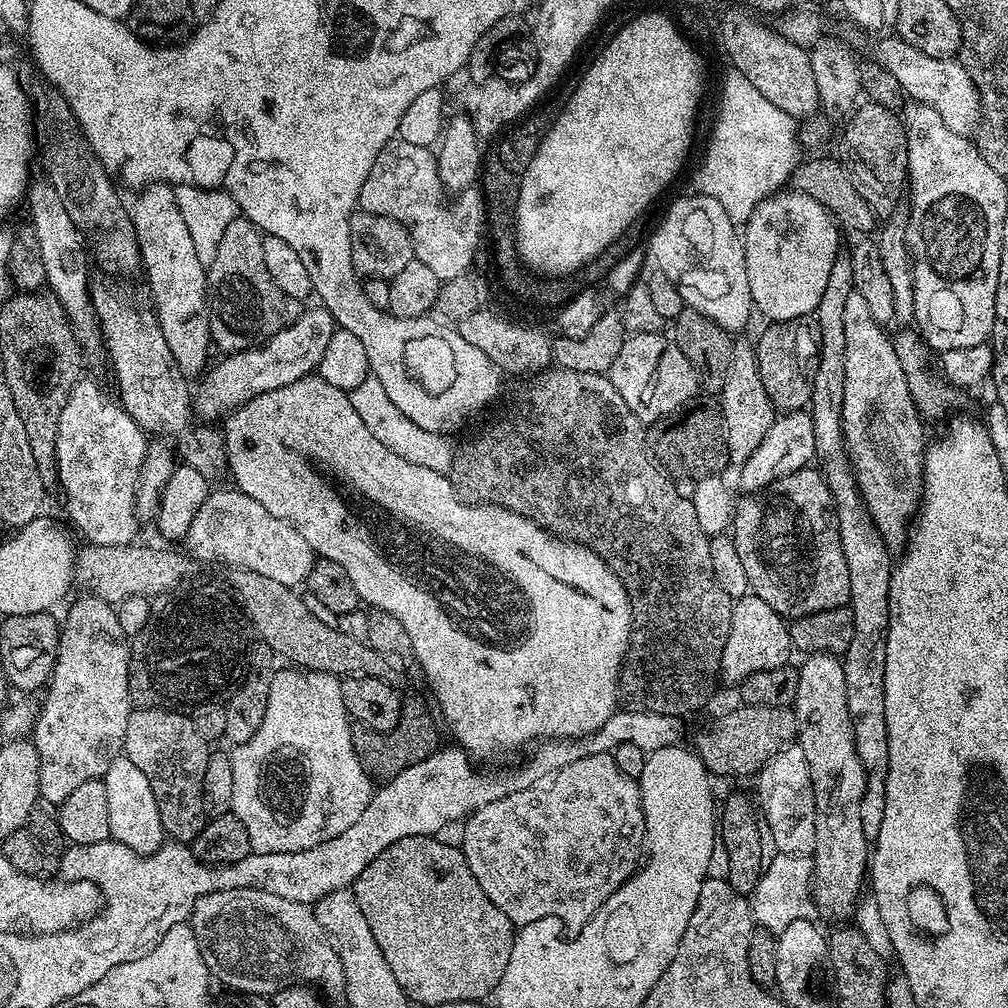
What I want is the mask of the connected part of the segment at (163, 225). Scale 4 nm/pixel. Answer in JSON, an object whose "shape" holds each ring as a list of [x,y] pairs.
{"shape":[[[150,184],[139,189],[137,196],[140,197],[130,204],[130,219],[140,247],[142,273],[152,291],[151,303],[158,326],[162,330],[162,338],[166,338],[166,346],[170,346],[170,354],[174,354],[178,362],[178,370],[182,370],[184,376],[196,378],[209,367],[208,348],[213,347],[206,302],[206,265],[198,262],[198,254],[194,254],[190,230],[186,230],[182,210],[178,210],[175,187]]]}

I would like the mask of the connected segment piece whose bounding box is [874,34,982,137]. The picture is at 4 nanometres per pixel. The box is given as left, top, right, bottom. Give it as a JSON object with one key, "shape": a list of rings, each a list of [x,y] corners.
{"shape":[[[889,34],[876,48],[875,63],[884,71],[898,78],[901,88],[909,97],[913,96],[916,104],[928,104],[938,114],[942,114],[942,122],[954,130],[954,134],[971,137],[980,126],[982,109],[980,91],[972,81],[972,76],[963,63],[956,58],[934,58],[930,54],[922,54],[922,50],[914,50],[906,41],[895,34]]]}

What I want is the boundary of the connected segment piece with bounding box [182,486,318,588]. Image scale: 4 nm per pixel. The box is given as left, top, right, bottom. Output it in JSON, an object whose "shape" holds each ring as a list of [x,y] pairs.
{"shape":[[[227,487],[221,492],[209,491],[206,502],[198,506],[198,514],[194,514],[194,522],[190,522],[190,530],[184,535],[183,551],[201,565],[228,564],[229,569],[245,568],[254,570],[254,574],[266,574],[266,578],[274,578],[274,582],[282,582],[287,588],[303,585],[318,559],[310,542],[294,526],[274,518],[254,498]]]}

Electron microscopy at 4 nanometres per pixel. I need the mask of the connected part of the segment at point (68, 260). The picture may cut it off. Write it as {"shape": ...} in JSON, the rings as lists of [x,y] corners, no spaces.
{"shape":[[[41,178],[41,180],[33,179],[31,183],[29,183],[26,193],[26,205],[27,204],[28,212],[32,215],[32,224],[36,227],[36,229],[34,229],[34,235],[42,254],[42,266],[46,266],[47,287],[50,289],[52,295],[59,298],[62,310],[66,310],[68,321],[71,322],[73,328],[75,328],[76,339],[80,341],[81,345],[83,345],[85,349],[99,349],[102,344],[100,325],[94,315],[90,283],[88,284],[88,260],[90,264],[90,252],[89,249],[88,252],[84,249],[84,242],[80,238],[81,233],[78,231],[77,224],[72,221],[70,214],[66,210],[63,195],[53,186],[51,180],[47,178]]]}

